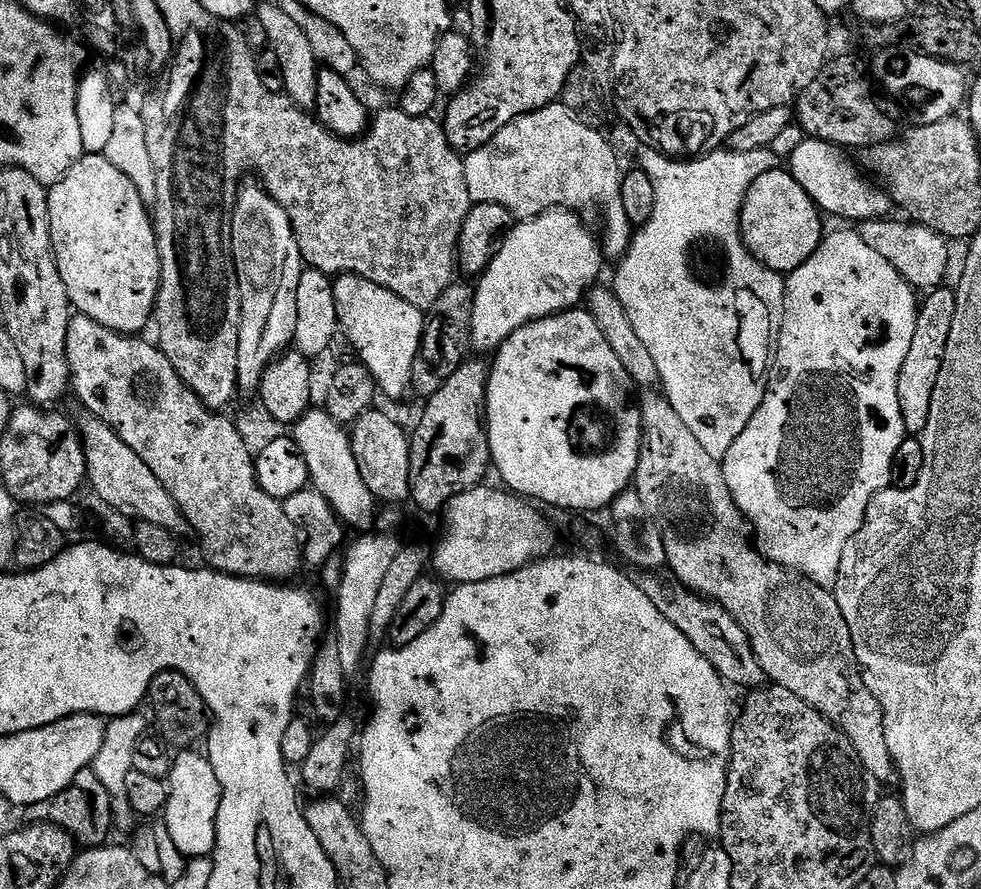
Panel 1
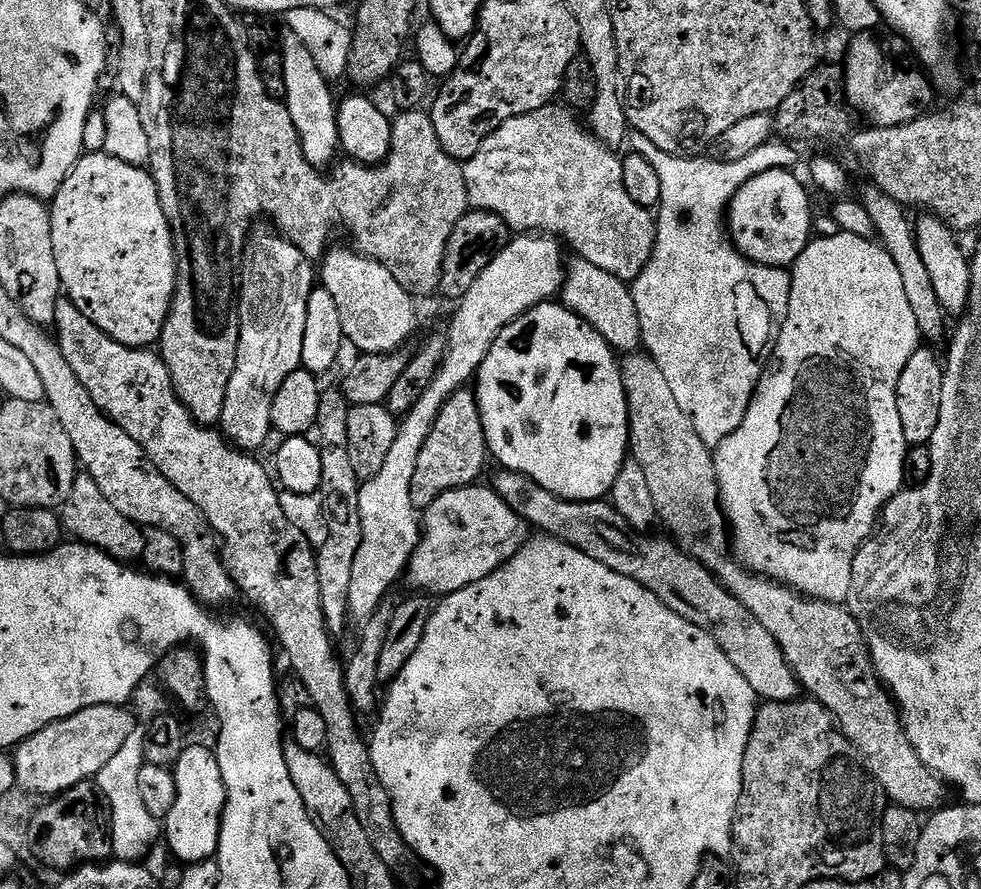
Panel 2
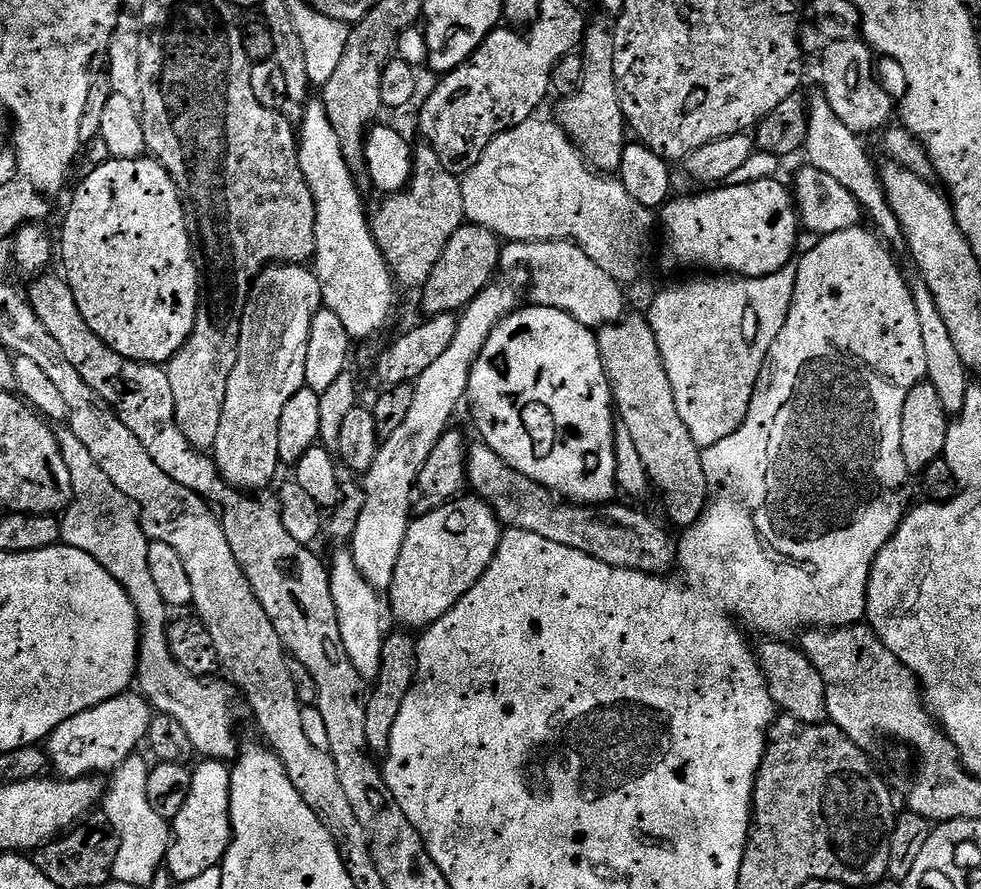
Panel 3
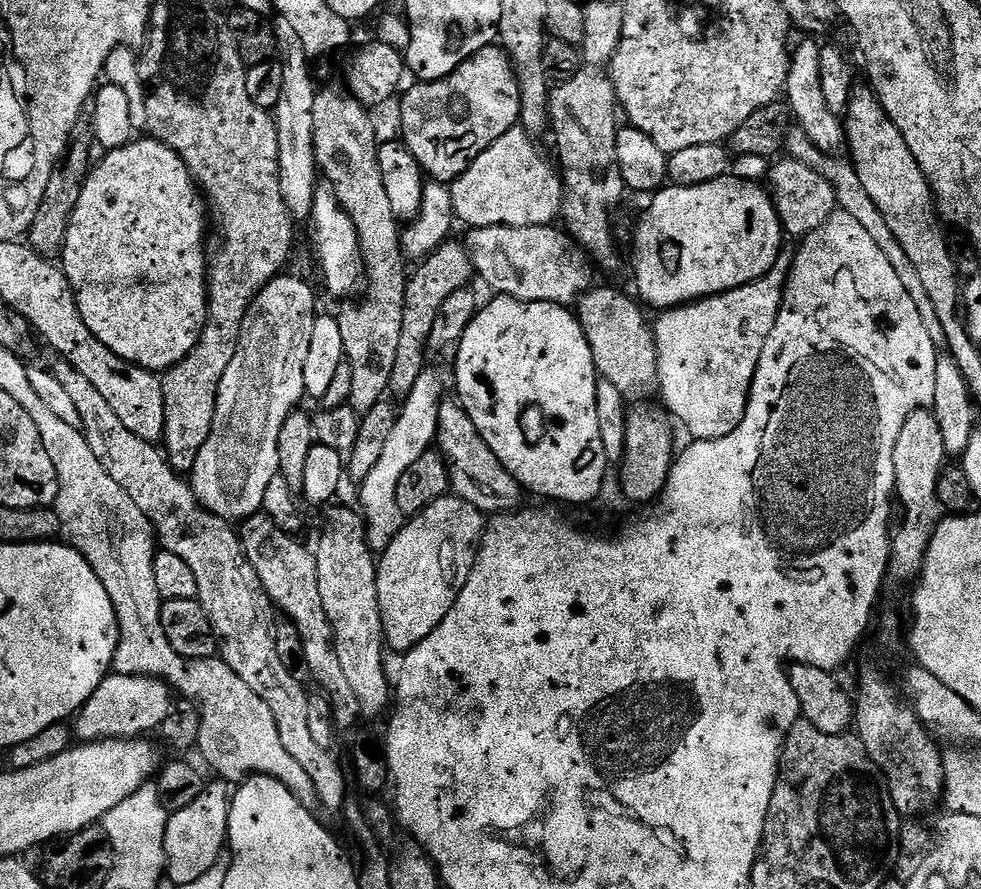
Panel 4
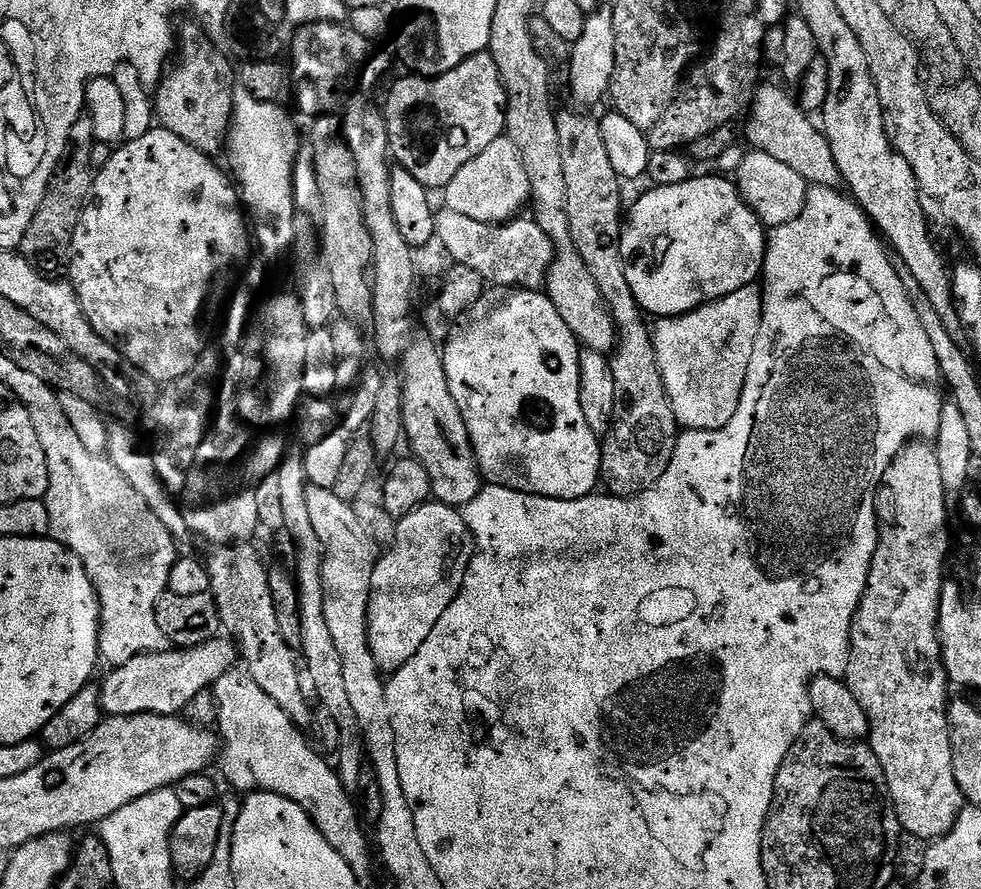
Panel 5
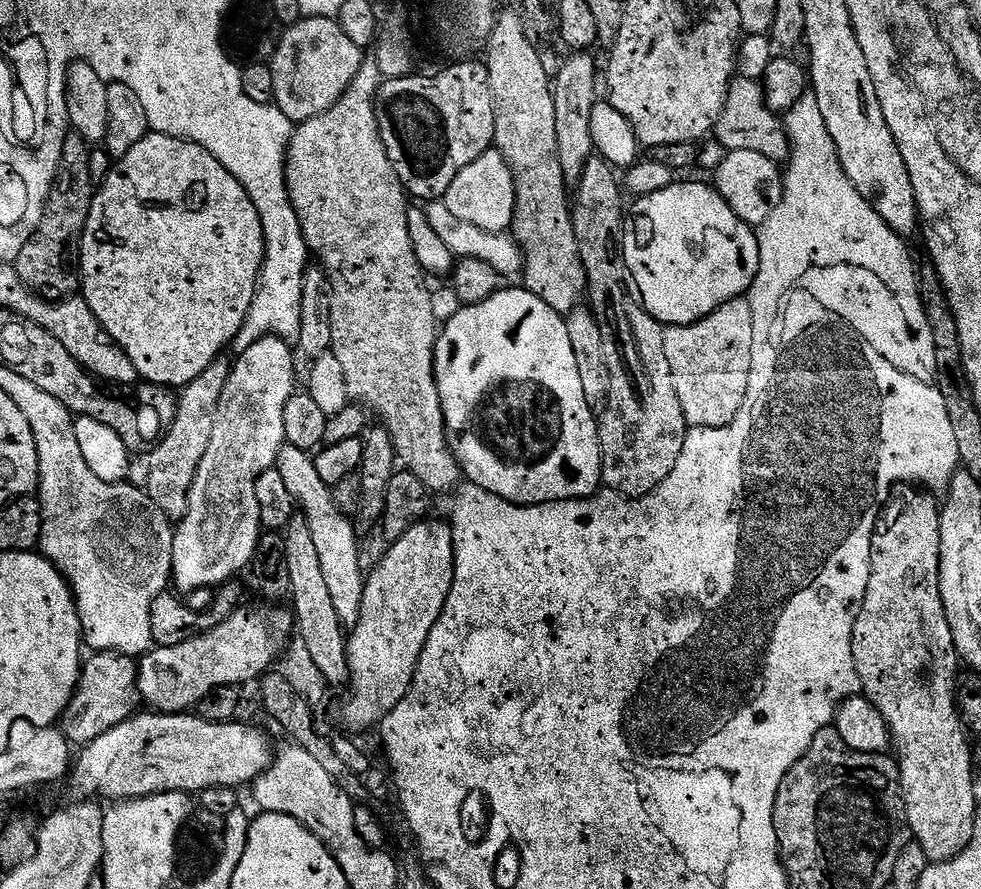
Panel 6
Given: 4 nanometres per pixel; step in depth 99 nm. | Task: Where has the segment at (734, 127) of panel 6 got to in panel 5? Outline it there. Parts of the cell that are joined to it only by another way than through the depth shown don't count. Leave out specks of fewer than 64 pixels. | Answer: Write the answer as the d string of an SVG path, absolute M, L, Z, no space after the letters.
M763 83L756 89L750 110L752 116L746 126L746 138L751 149L770 154L790 170L797 171L811 185L821 188L837 188L842 183L841 171L834 158L833 148L823 131L804 113L799 103L774 84Z

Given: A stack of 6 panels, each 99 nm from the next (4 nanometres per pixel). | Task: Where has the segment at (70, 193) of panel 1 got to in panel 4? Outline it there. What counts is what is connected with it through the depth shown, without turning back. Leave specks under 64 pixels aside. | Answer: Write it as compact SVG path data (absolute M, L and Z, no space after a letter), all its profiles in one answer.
M136 138L131 144L111 149L107 158L89 171L88 180L82 186L82 198L78 198L78 206L74 206L74 214L68 223L68 233L62 253L62 267L76 295L76 305L82 314L82 322L90 326L90 334L94 334L94 338L98 338L102 346L114 350L118 358L137 364L139 368L146 368L149 372L164 374L178 362L182 362L182 358L186 358L190 350L194 350L198 338L204 333L204 323L208 317L206 252L204 256L206 201L200 189L197 188L186 162L182 162L177 152L170 150L170 146L166 146L160 140L143 139Z

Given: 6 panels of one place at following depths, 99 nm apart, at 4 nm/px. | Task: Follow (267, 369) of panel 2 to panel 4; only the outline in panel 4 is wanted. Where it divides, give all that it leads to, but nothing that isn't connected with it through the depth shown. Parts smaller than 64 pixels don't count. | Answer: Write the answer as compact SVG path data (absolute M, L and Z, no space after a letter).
M281 274L269 282L254 298L242 322L242 334L238 350L222 382L218 386L218 402L214 410L214 426L210 438L198 454L190 473L192 492L208 512L229 522L243 522L263 509L266 486L280 475L278 462L278 434L282 422L291 412L297 411L300 399L305 399L302 370L306 370L306 353L310 350L310 334L314 334L314 322L318 315L316 296L304 280Z

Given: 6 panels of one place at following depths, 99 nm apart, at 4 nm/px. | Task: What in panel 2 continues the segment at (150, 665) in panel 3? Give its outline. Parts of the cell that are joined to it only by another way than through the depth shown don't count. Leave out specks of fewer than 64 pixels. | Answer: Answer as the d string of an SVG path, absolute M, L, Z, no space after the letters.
M86 474L76 477L70 490L70 498L66 498L62 506L62 523L69 537L75 538L79 543L89 544L91 548L102 550L116 560L136 562L143 557L145 529L122 515L118 506L114 506L110 498L106 498L106 494L98 490L98 482L94 482L94 478Z

